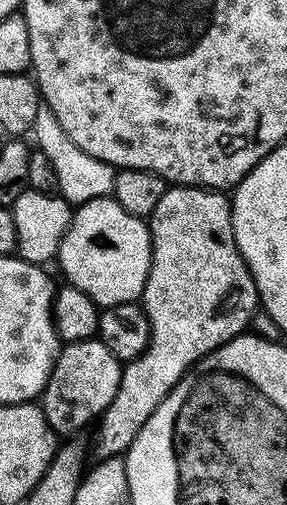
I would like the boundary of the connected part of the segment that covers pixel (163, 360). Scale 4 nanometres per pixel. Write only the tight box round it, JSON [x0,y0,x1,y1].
[99,187,258,455]

